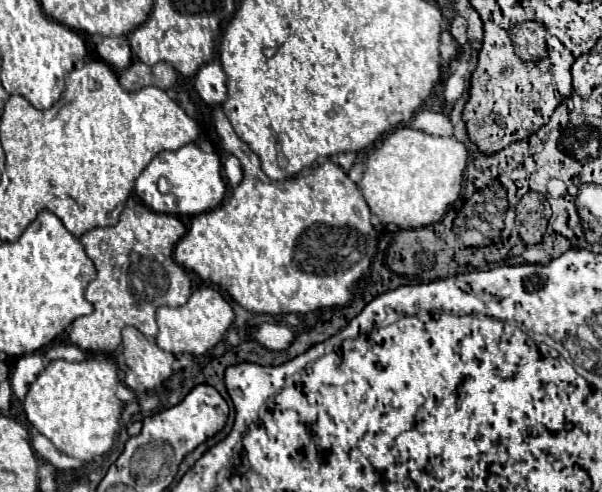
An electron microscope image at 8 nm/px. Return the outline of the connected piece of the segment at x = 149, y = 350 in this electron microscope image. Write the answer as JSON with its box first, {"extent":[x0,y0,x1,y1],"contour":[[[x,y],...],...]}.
{"extent":[122,329,176,393],"contour":[[[122,329],[122,347],[128,365],[126,385],[136,393],[146,393],[172,375],[172,363],[176,357],[168,351],[162,351],[138,329]]]}

